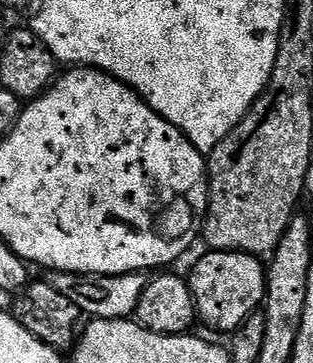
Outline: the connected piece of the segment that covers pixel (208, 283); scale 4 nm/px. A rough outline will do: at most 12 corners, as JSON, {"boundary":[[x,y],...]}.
{"boundary":[[209,250],[187,274],[198,319],[238,330],[265,301],[264,261]]}

